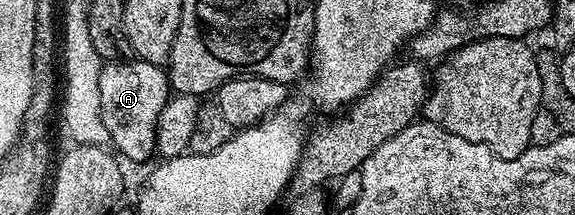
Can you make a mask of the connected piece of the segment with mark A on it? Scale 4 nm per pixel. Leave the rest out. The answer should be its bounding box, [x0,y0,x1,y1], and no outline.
[98,59,170,161]

